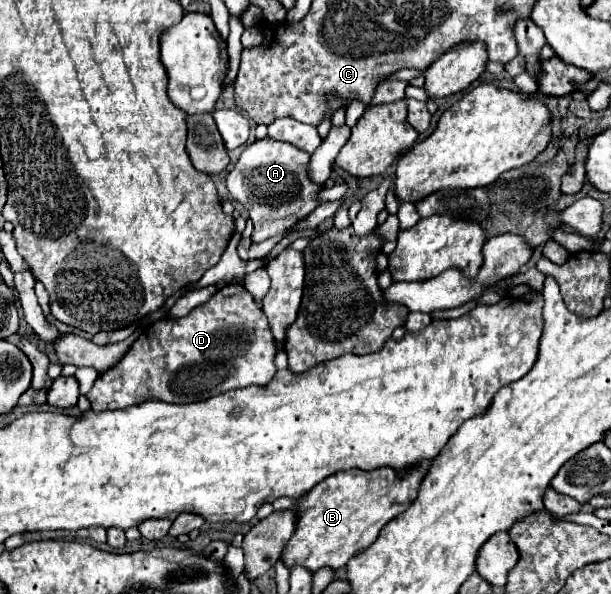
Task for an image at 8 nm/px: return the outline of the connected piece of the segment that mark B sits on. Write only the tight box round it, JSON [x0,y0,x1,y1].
[280,461,432,571]

